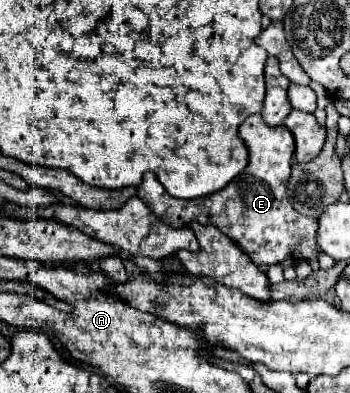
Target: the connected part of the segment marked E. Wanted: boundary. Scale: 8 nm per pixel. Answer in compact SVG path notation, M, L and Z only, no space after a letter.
M254 114L248 116L240 126L240 138L246 142L250 152L248 166L220 192L202 196L198 200L176 200L164 190L154 174L144 174L136 196L146 200L146 204L158 216L166 218L170 226L184 226L196 220L200 224L212 224L220 232L230 234L230 238L238 242L238 246L250 256L256 266L280 264L286 258L318 260L318 256L322 254L316 240L318 220L296 212L286 196L286 184L290 180L296 152L292 132L284 126L270 128L260 114Z

